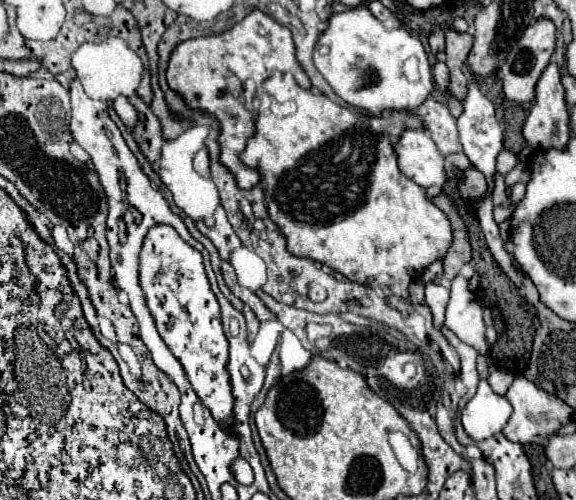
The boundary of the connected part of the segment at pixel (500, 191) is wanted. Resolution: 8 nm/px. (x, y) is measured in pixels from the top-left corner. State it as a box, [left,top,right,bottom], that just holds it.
[492,174,508,206]

